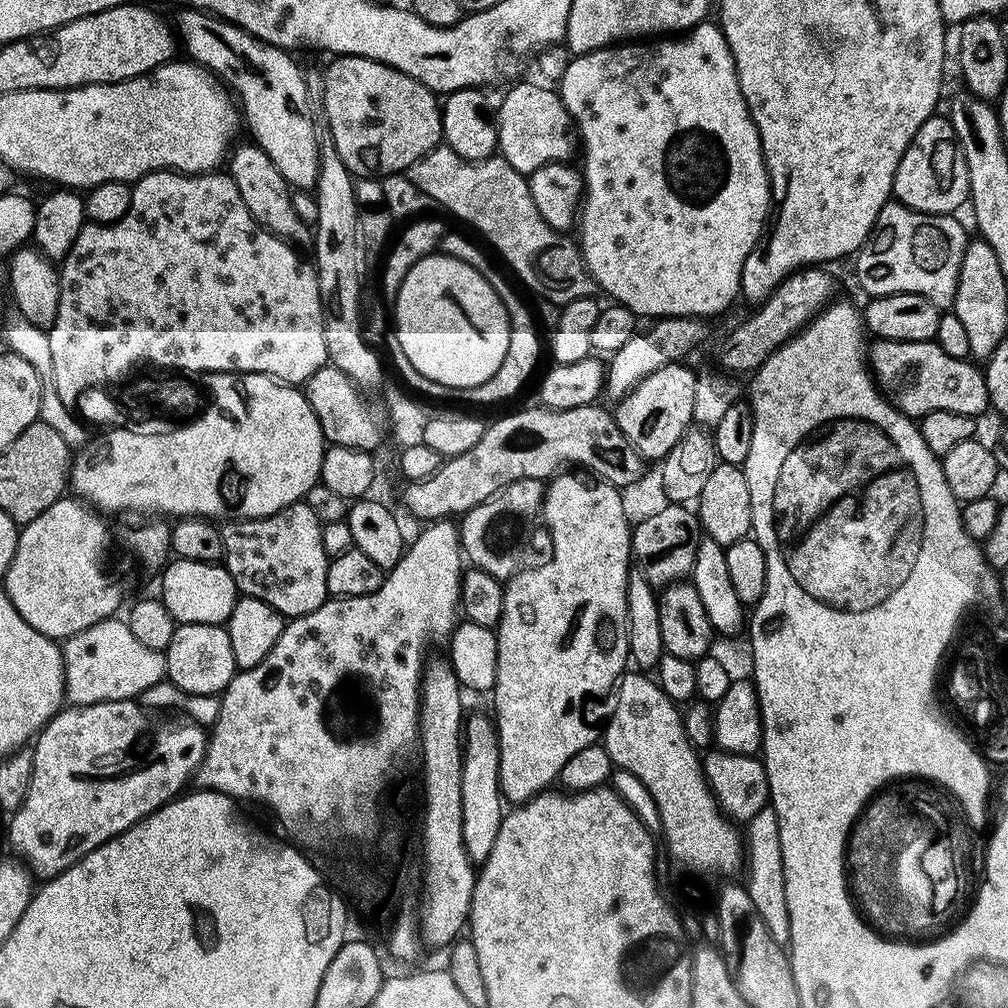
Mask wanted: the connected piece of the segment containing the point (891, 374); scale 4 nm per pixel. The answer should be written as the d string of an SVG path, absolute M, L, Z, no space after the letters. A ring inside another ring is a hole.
M877 339L875 343L872 352L870 348L870 371L881 393L905 416L921 418L932 411L949 411L950 414L977 418L989 411L984 373L975 363L950 358L950 354L932 340Z

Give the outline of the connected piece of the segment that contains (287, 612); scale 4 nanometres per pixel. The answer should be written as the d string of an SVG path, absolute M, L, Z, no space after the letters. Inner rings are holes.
M305 501L291 504L282 511L262 519L225 521L220 528L225 555L224 565L244 596L260 599L287 619L305 616L324 604L329 597L326 574L330 557L322 549L322 528L322 523Z

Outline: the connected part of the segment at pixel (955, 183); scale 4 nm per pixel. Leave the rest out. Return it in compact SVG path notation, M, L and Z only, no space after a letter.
M934 114L918 126L910 146L902 154L898 162L898 170L894 174L892 183L892 196L895 203L905 204L910 210L925 212L931 216L946 216L959 213L959 208L969 203L968 195L968 171L966 170L966 158L962 154L962 146L956 137L956 131L952 125L951 119L947 115Z

